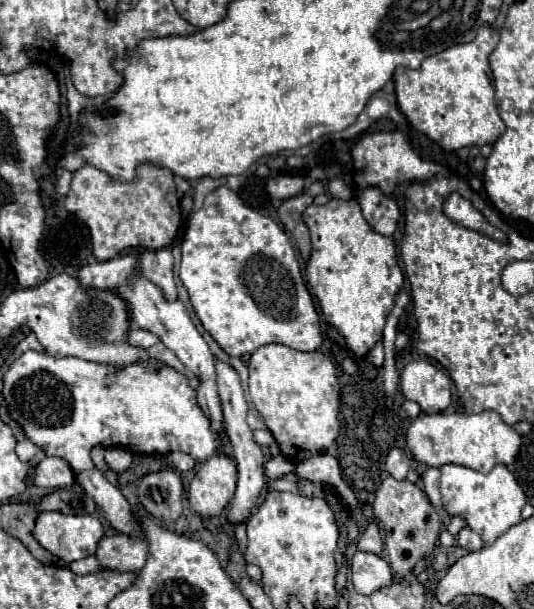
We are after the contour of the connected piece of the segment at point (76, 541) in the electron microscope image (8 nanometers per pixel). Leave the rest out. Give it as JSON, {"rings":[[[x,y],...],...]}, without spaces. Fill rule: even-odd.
{"rings":[[[47,511],[37,517],[33,537],[55,557],[65,559],[67,563],[73,563],[77,559],[95,555],[97,543],[105,537],[105,529],[103,529],[103,523],[93,515],[63,515],[63,513]]]}

